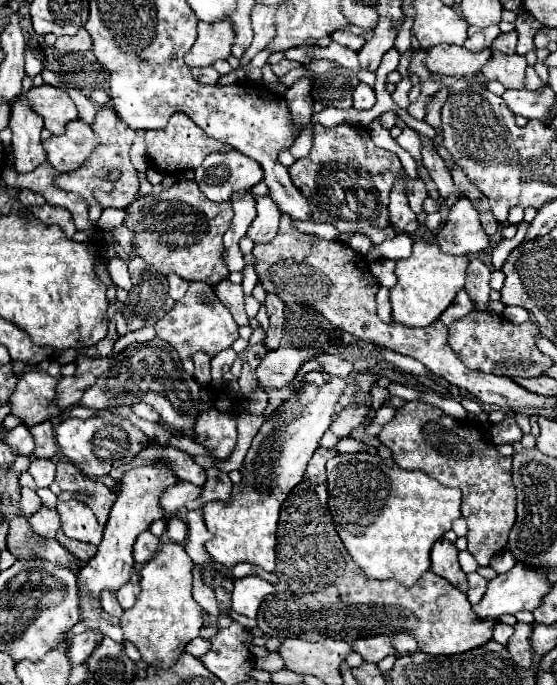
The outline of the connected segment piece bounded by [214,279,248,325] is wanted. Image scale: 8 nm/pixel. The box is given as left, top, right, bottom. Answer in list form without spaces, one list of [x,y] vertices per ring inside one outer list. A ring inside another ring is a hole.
[[[224,279],[214,287],[214,293],[230,309],[238,325],[248,325],[248,315],[244,311],[244,291],[240,285],[234,285],[230,279]]]

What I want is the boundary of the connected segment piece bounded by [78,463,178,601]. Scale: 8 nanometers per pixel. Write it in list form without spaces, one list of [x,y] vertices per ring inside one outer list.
[[[162,463],[130,469],[124,473],[124,477],[120,481],[118,499],[116,499],[110,519],[104,527],[104,539],[98,545],[98,553],[94,555],[94,559],[90,559],[80,569],[80,575],[78,575],[80,593],[86,593],[98,601],[98,597],[104,589],[118,591],[122,587],[122,583],[130,581],[130,569],[134,567],[134,557],[132,557],[134,541],[142,531],[146,531],[150,527],[152,521],[164,519],[164,511],[160,507],[160,497],[162,497],[162,491],[166,491],[166,487],[172,487],[176,481],[178,479],[174,479],[174,471],[170,471],[170,467],[162,467]]]

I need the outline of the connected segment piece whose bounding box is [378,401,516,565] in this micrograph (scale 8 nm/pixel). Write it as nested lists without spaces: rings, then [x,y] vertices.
[[[408,401],[398,409],[396,417],[384,425],[378,437],[394,453],[398,467],[424,471],[442,485],[462,491],[462,517],[468,523],[468,551],[480,565],[488,565],[492,555],[506,547],[508,533],[516,521],[516,493],[510,473],[512,457],[502,457],[472,423],[460,423],[424,401]]]

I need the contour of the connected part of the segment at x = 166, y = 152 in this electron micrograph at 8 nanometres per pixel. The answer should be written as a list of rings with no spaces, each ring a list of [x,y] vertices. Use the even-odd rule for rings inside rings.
[[[174,113],[168,121],[168,127],[160,131],[146,131],[146,155],[150,165],[162,173],[180,173],[186,169],[198,169],[206,155],[216,151],[230,151],[230,145],[208,137],[186,113]]]

